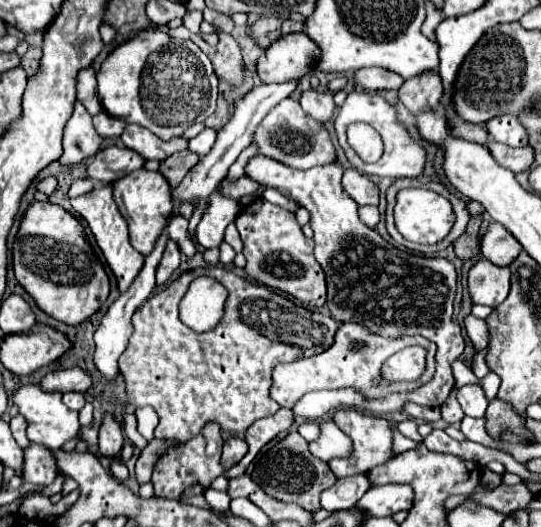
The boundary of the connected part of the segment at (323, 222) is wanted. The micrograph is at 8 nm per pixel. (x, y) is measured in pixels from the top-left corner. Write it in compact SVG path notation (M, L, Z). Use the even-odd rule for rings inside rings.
M256 155L246 165L246 175L266 187L276 187L286 197L312 213L312 229L316 241L316 261L326 273L328 285L328 309L340 323L358 321L370 331L386 337L424 335L436 341L436 375L430 383L412 393L388 395L382 401L366 401L352 389L342 389L342 407L356 407L374 415L390 415L404 409L404 403L412 401L426 407L440 407L454 387L452 363L462 355L466 343L460 327L452 321L454 297L456 297L456 271L448 259L422 257L408 251L400 251L386 243L374 229L366 227L358 219L358 205L342 191L342 165L338 161L314 167L308 171L290 169L270 157Z

